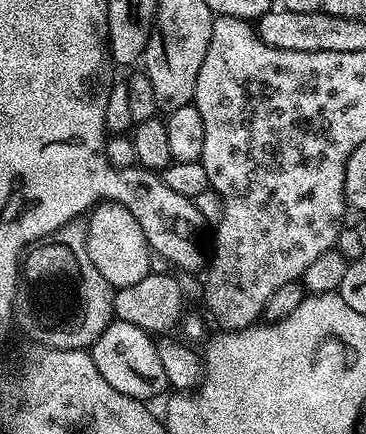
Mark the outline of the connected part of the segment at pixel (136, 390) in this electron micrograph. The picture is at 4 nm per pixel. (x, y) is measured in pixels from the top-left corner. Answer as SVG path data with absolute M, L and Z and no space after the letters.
M115 319L106 327L103 335L99 335L99 339L91 346L91 352L95 359L95 367L99 367L99 375L103 375L103 379L107 379L107 383L111 383L115 391L123 391L123 395L131 395L137 401L149 403L152 402L152 397L157 397L170 388L166 372L163 371L162 360L156 351L156 340L139 327L135 327L135 323Z

